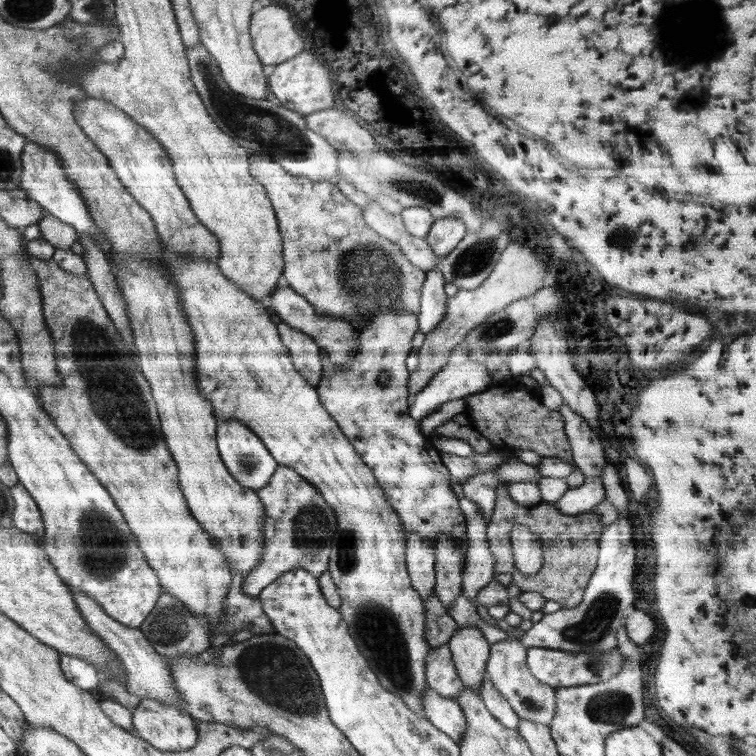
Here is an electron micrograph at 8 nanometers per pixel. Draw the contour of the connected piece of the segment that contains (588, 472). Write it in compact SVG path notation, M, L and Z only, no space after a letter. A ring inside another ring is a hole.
M562 403L558 411L564 418L565 433L571 444L576 468L582 471L585 478L602 479L602 472L608 466L608 458L598 434L592 431L584 417L574 412L566 403Z

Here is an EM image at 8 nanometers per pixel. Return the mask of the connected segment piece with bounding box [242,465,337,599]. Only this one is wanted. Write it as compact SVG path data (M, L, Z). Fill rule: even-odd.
M278 465L270 482L256 493L263 502L266 517L262 524L265 552L261 564L243 580L242 592L256 599L280 575L294 568L304 568L315 578L327 572L331 547L337 532L337 518L322 493L293 468L284 465Z

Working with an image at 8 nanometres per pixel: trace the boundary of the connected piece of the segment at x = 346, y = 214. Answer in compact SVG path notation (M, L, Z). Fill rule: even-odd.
M250 154L250 175L258 179L260 184L266 189L267 195L270 197L272 206L274 207L274 214L278 219L279 232L283 238L284 268L282 282L292 287L294 291L306 298L308 302L314 306L314 310L316 310L318 314L322 314L322 316L332 316L332 318L342 318L342 320L350 322L352 328L354 328L356 332L360 332L358 333L358 349L356 349L356 355L354 355L354 359L350 361L348 367L332 365L330 359L328 359L328 355L324 353L324 350L321 351L323 376L321 382L315 387L316 392L320 397L320 402L324 405L324 409L328 411L328 414L337 422L337 425L344 433L344 436L350 441L350 444L354 446L354 450L356 450L356 454L360 456L360 460L372 470L372 474L374 474L378 486L382 488L386 500L390 503L390 506L394 508L394 512L400 517L400 520L405 527L405 531L414 532L414 535L417 535L424 540L428 540L433 550L434 544L432 543L437 540L439 535L450 536L455 541L455 548L464 558L465 566L468 546L468 538L466 537L467 524L466 518L458 505L459 498L456 496L454 489L452 489L452 485L450 485L451 476L449 470L444 466L438 449L436 449L436 447L431 447L429 438L420 432L419 421L414 420L409 415L408 396L410 396L410 391L408 391L408 382L411 374L406 368L406 359L413 351L412 339L419 331L418 315L420 314L420 295L422 294L422 285L426 280L425 276L427 272L410 263L408 258L406 258L406 255L400 250L398 244L390 239L381 237L372 228L369 228L365 224L362 208L358 208L356 204L352 204L350 199L336 187L335 183L331 183L330 181L318 182L310 180L307 177L294 176L284 170L278 161L266 158L260 154ZM380 374L386 374L386 376L388 376L389 382L386 383L384 387L382 387L379 382Z

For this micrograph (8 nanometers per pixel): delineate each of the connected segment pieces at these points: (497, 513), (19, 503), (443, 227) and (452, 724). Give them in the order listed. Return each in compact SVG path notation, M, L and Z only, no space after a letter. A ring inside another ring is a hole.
M505 486L496 488L496 498L494 500L493 515L490 517L490 523L487 524L487 542L489 545L489 552L494 558L494 573L495 576L499 574L512 575L511 584L516 584L521 592L538 592L546 601L554 601L561 603L562 608L575 608L582 601L584 591L586 590L588 581L591 575L597 568L597 555L599 552L599 541L604 530L602 518L598 512L586 511L578 513L577 515L562 514L554 505L537 505L520 507L516 502L512 502L512 498L508 497L508 488ZM516 524L528 526L530 530L538 536L538 541L541 543L541 550L543 551L543 564L540 571L535 576L527 576L519 572L512 566L511 553L511 534L512 528Z
M20 483L11 486L10 493L15 502L13 526L26 534L33 535L37 538L38 544L43 545L44 525L36 501Z
M448 216L435 220L426 242L438 258L445 258L458 246L465 234L466 228L461 220Z
M427 687L422 696L422 707L432 725L448 734L452 740L460 742L466 732L466 717L455 699L444 698Z

